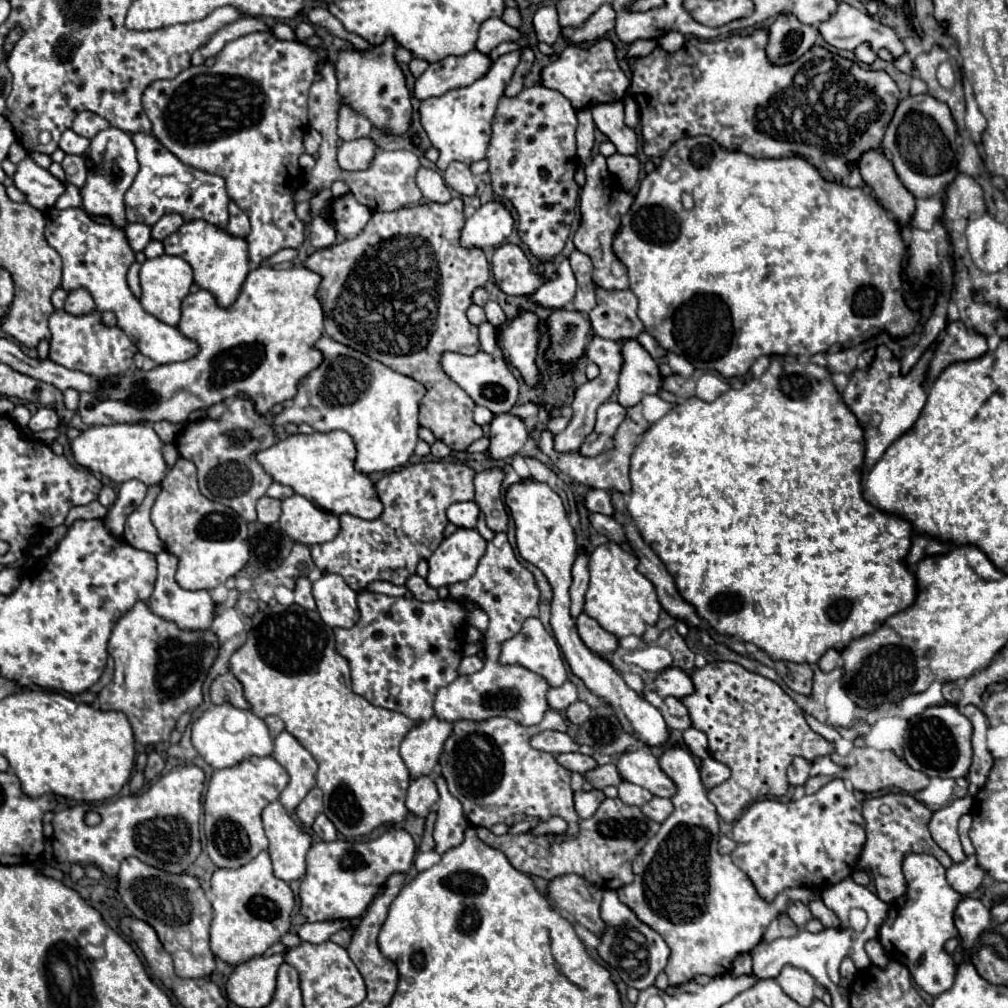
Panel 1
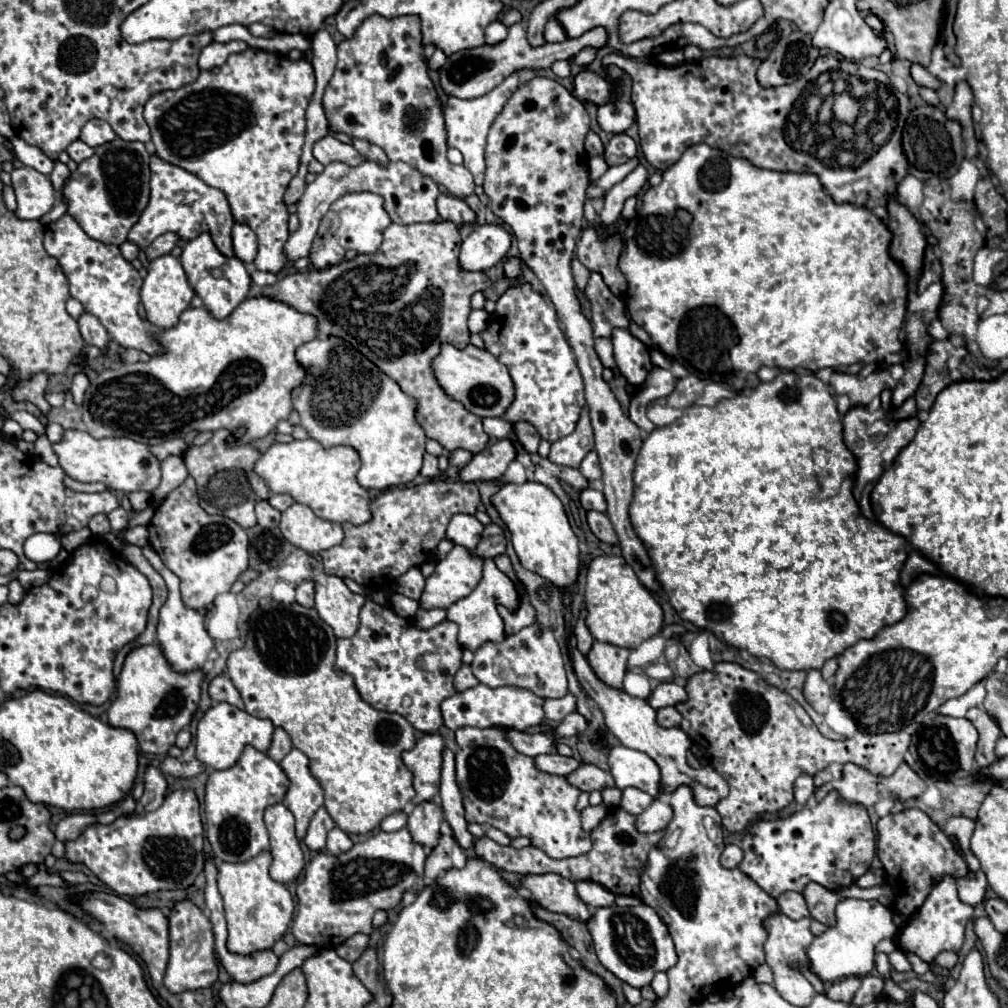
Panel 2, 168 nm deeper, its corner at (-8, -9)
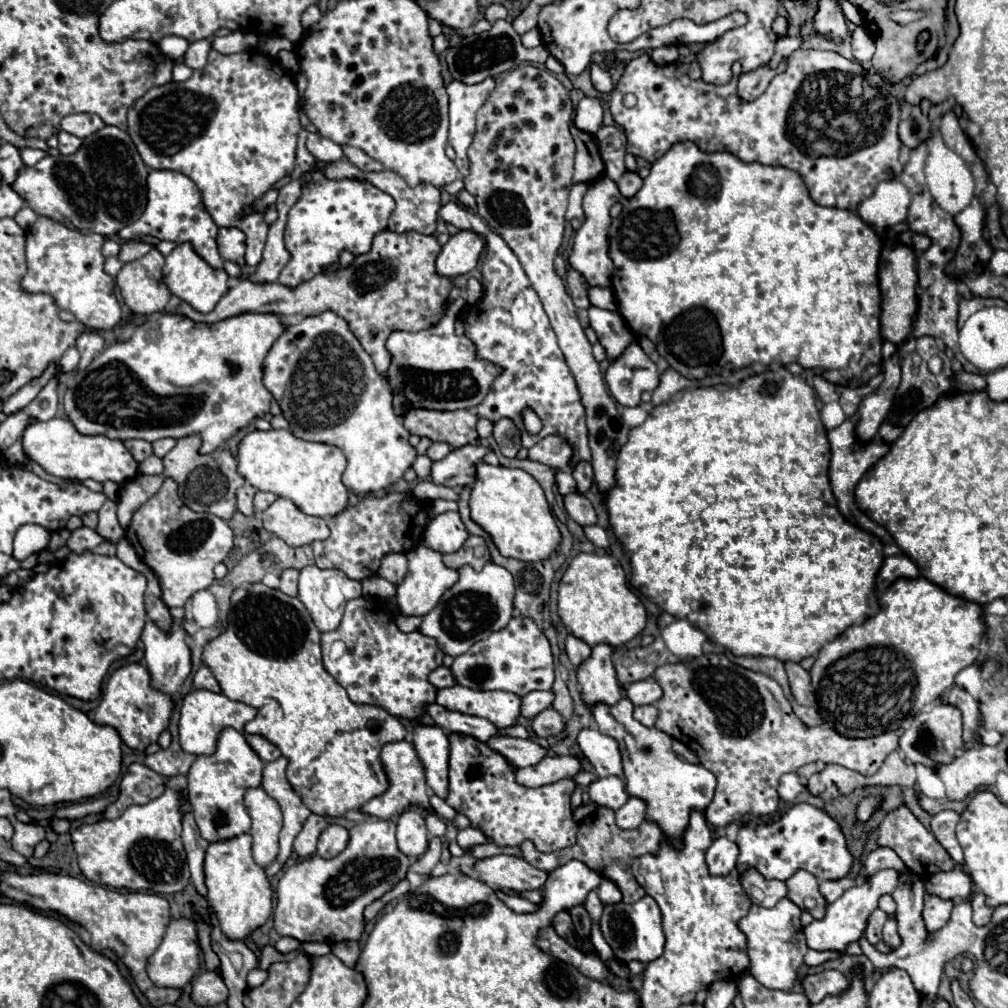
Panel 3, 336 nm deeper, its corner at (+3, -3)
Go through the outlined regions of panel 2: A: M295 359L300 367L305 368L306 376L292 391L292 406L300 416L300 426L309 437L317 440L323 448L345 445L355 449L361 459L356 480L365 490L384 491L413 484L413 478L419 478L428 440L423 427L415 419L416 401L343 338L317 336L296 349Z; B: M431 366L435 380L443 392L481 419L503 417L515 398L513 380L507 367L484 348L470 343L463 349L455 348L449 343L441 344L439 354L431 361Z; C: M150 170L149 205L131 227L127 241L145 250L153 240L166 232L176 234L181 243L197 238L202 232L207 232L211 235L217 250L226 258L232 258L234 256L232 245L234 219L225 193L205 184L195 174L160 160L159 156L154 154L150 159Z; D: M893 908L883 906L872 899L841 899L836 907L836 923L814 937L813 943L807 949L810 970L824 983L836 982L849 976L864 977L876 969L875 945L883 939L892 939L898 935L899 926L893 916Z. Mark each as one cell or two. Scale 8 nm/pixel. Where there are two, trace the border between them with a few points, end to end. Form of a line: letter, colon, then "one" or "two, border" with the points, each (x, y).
A: one
B: one
C: one
D: one

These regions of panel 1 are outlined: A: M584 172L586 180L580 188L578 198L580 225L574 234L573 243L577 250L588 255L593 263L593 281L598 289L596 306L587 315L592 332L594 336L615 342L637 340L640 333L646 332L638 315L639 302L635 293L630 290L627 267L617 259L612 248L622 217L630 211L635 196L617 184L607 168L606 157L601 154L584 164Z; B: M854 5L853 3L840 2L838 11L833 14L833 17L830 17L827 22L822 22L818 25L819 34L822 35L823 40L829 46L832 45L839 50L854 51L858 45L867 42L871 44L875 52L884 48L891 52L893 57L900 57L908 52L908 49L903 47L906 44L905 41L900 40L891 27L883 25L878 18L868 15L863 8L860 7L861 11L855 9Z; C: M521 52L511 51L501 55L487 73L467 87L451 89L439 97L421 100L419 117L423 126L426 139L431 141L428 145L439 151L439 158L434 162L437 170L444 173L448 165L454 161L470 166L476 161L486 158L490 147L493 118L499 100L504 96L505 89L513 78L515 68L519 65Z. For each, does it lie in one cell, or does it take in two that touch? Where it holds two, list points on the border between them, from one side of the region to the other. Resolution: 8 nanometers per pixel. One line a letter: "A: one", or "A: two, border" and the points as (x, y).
A: two, border (598, 288), (605, 290), (629, 289)
B: one
C: one

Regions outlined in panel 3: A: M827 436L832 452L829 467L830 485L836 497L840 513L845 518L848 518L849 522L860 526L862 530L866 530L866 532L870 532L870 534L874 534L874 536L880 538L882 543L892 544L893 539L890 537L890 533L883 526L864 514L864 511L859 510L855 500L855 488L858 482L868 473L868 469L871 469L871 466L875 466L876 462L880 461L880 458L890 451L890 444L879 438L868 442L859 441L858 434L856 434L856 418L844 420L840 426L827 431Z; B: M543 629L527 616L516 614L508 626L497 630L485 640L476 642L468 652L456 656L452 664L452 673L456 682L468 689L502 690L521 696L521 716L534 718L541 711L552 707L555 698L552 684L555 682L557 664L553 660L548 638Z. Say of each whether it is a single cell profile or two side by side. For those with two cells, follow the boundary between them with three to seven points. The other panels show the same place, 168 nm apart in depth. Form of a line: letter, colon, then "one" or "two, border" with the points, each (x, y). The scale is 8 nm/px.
A: one
B: two, border (550, 691), (533, 690), (521, 697)

